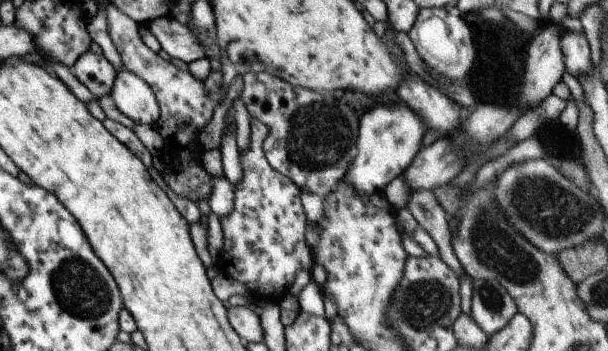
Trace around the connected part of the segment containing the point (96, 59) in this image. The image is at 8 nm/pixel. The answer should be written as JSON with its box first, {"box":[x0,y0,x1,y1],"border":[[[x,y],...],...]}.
{"box":[70,51,118,100],"border":[[[92,51],[85,52],[70,70],[97,100],[112,92],[118,76],[104,55]]]}

